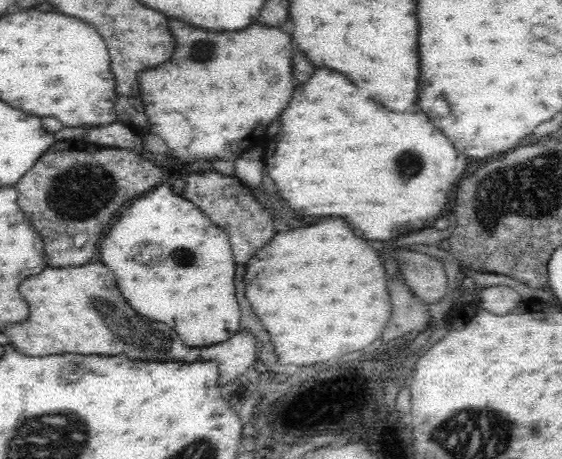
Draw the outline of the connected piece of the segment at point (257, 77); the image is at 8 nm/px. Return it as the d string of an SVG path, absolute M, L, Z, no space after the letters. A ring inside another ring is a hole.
M170 19L168 25L176 37L176 53L166 65L140 73L142 99L150 121L148 135L162 137L174 161L234 159L234 155L250 149L256 139L264 135L272 119L288 107L294 91L294 79L290 77L292 39L278 27L264 27L258 23L230 33L204 31L178 19ZM276 69L280 69L280 77L272 77Z

